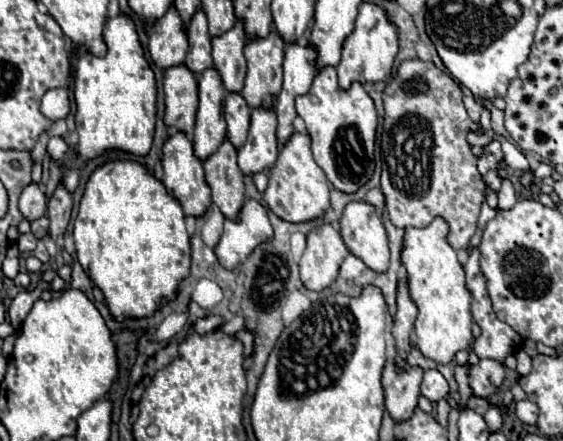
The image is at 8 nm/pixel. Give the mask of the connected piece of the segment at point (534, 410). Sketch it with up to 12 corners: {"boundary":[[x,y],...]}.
{"boundary":[[530,400],[516,402],[516,416],[536,424],[538,406]]}

